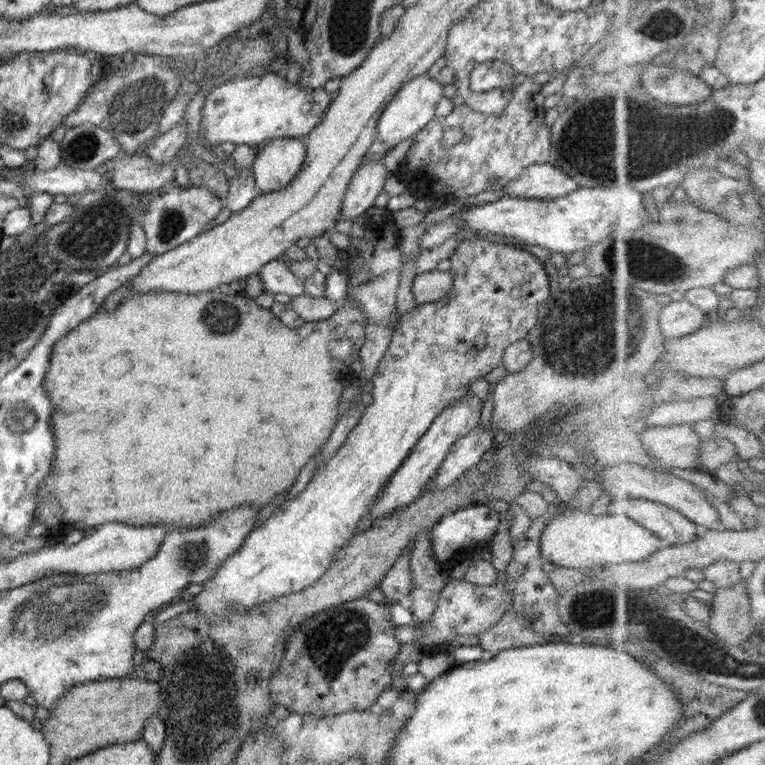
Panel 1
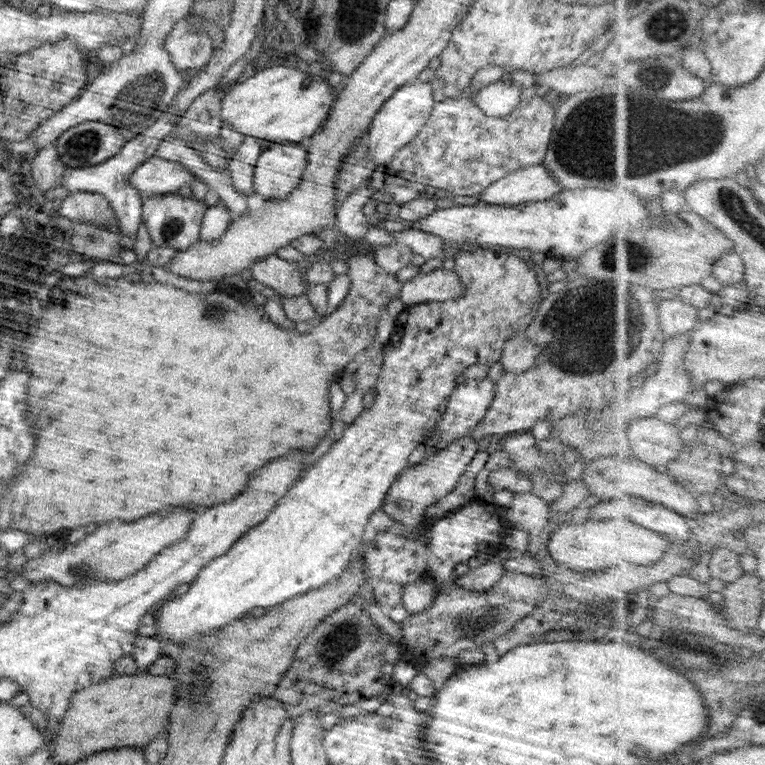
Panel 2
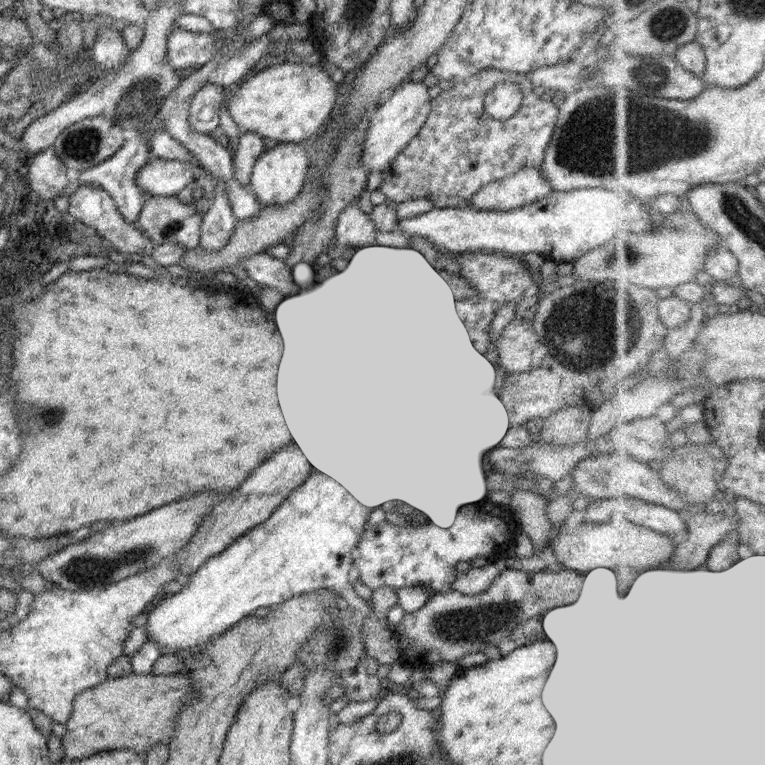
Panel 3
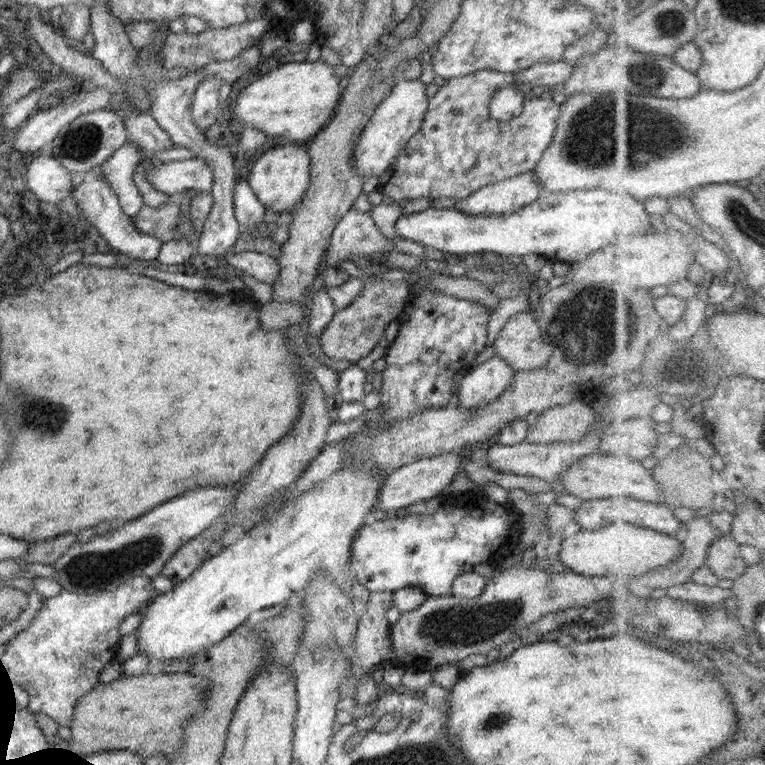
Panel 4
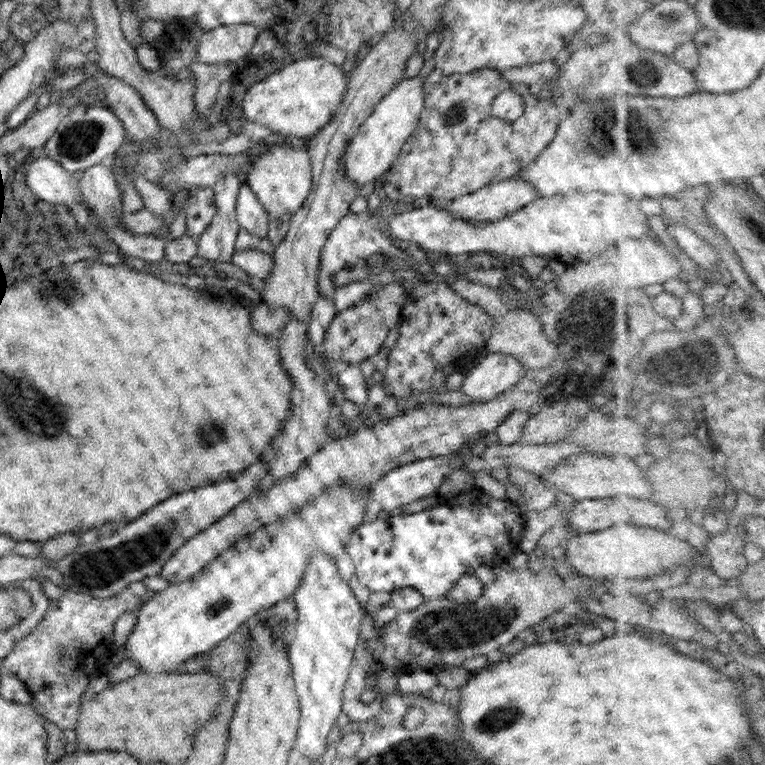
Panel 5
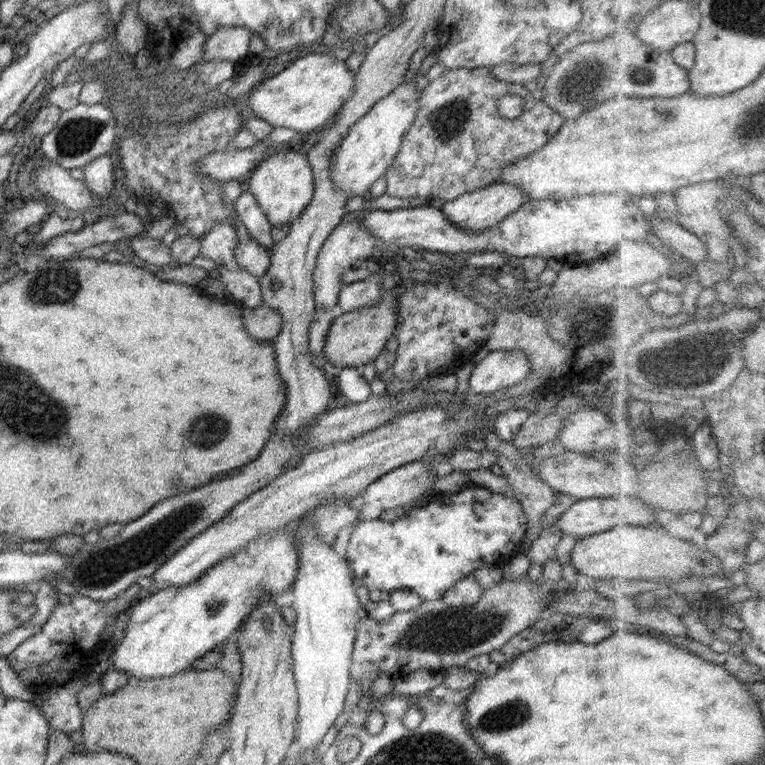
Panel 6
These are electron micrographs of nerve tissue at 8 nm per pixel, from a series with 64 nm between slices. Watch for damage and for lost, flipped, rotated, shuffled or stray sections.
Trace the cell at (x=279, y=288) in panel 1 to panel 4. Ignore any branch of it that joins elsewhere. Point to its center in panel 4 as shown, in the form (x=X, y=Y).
(x=264, y=267)

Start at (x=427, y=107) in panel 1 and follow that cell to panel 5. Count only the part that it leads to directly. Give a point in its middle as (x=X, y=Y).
(x=373, y=150)

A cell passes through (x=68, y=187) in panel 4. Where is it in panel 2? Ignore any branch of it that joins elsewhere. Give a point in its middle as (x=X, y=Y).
(x=48, y=171)

